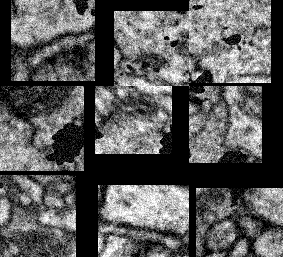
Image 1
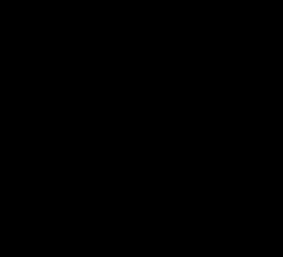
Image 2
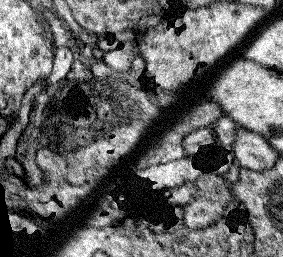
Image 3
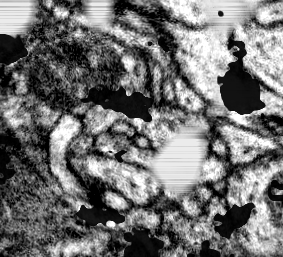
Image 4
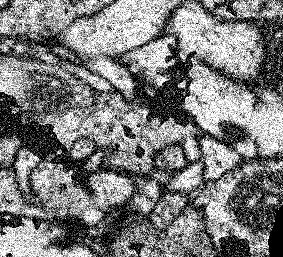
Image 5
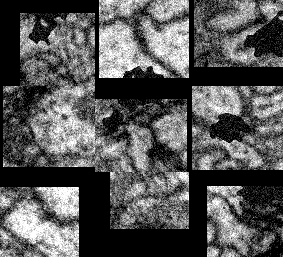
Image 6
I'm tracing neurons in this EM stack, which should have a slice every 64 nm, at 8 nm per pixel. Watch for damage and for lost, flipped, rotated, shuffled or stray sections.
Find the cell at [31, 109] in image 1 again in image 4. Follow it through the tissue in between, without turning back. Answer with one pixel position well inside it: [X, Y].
[66, 74]

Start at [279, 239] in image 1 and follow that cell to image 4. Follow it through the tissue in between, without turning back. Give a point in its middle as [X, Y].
[247, 146]

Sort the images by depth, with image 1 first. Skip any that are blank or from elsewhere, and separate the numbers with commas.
1, 3, 5, 4, 6

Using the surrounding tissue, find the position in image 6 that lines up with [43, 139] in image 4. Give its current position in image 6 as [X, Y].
[119, 150]

